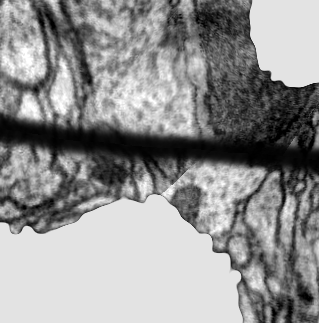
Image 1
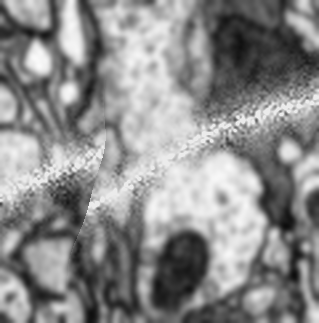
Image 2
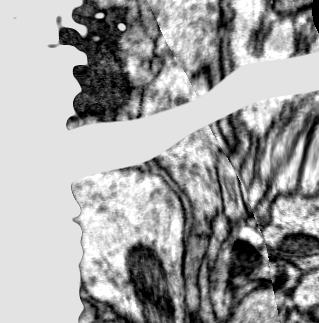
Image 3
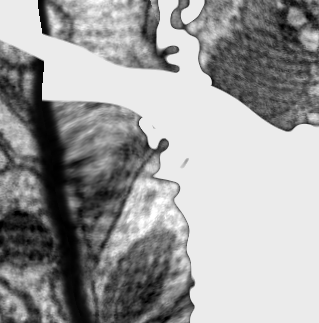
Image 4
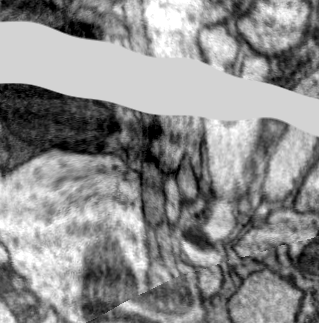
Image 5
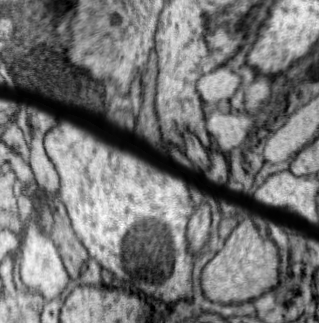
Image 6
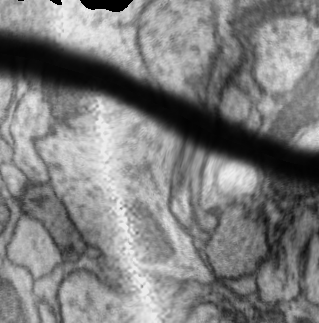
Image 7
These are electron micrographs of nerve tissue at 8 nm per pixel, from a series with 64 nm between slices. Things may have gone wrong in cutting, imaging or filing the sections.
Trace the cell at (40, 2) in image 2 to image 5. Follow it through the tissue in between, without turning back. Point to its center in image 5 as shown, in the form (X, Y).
(279, 23)

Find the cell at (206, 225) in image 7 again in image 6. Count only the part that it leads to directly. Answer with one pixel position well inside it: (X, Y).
(227, 225)

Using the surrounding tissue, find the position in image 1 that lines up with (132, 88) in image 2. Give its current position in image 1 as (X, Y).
(128, 88)

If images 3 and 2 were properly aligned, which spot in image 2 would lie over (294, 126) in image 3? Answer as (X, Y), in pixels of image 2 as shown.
(33, 100)

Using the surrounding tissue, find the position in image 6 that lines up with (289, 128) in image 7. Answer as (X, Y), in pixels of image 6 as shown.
(278, 109)

